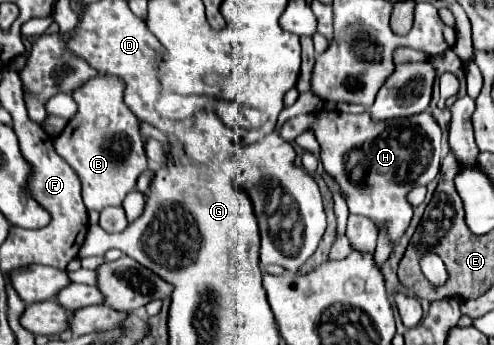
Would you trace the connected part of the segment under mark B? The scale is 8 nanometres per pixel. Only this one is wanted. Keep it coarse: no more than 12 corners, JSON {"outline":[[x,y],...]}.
{"outline":[[125,84],[77,88],[53,140],[87,210],[121,206],[147,170]]}

